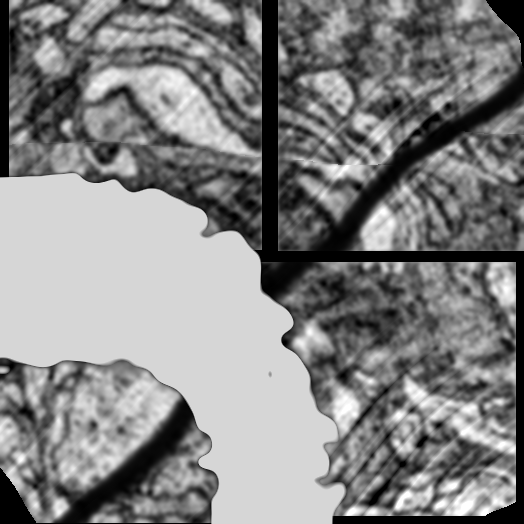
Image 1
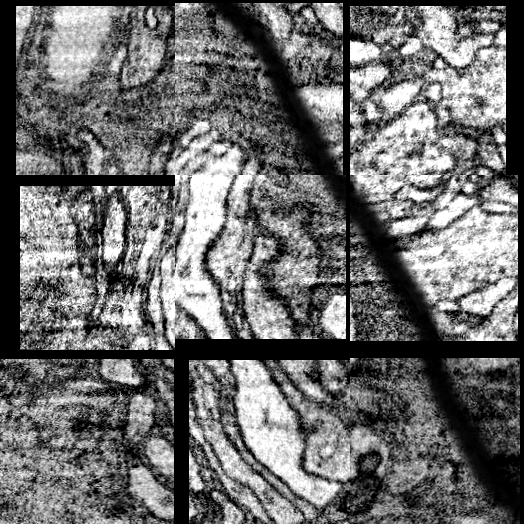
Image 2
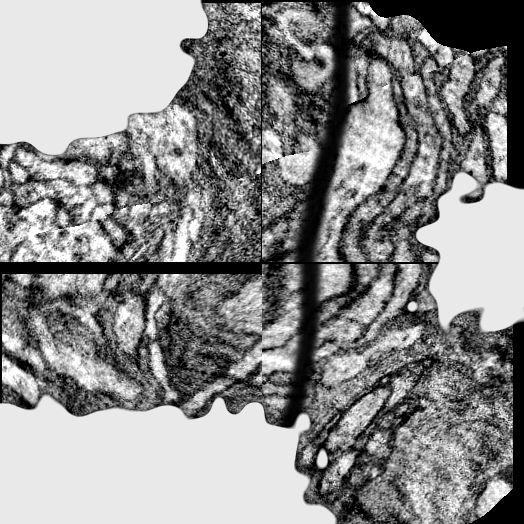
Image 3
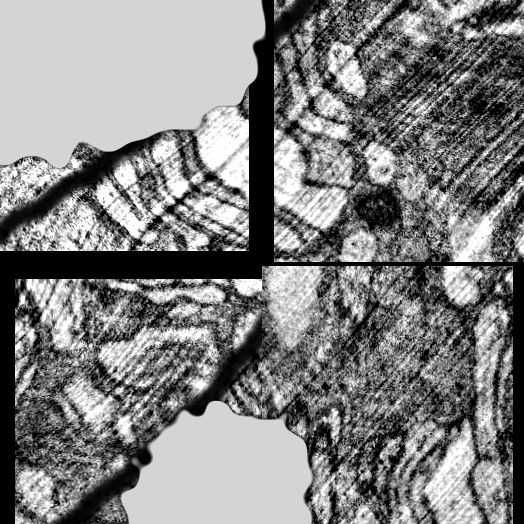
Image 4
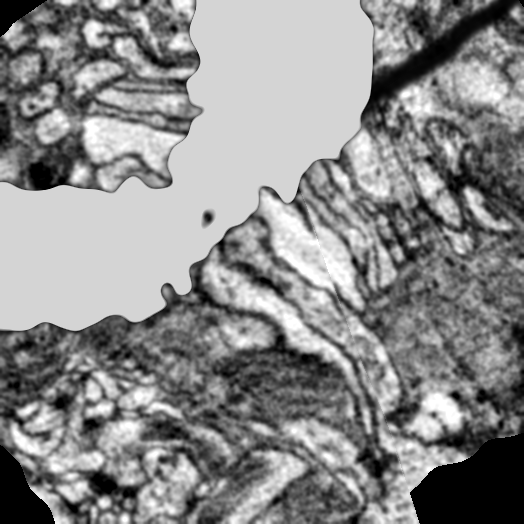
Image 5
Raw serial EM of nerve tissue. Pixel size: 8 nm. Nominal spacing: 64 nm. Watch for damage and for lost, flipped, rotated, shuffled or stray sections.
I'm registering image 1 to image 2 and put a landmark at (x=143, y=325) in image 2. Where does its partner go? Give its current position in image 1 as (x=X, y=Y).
(x=356, y=129)

